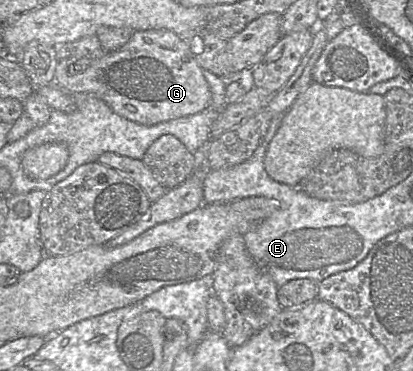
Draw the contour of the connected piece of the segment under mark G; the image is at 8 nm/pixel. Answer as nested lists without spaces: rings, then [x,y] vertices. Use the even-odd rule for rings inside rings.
[[[166,29],[136,31],[123,47],[106,52],[98,59],[62,59],[56,69],[55,83],[70,94],[94,94],[119,116],[146,126],[203,112],[211,103],[211,91],[204,69],[193,57],[188,42]]]

